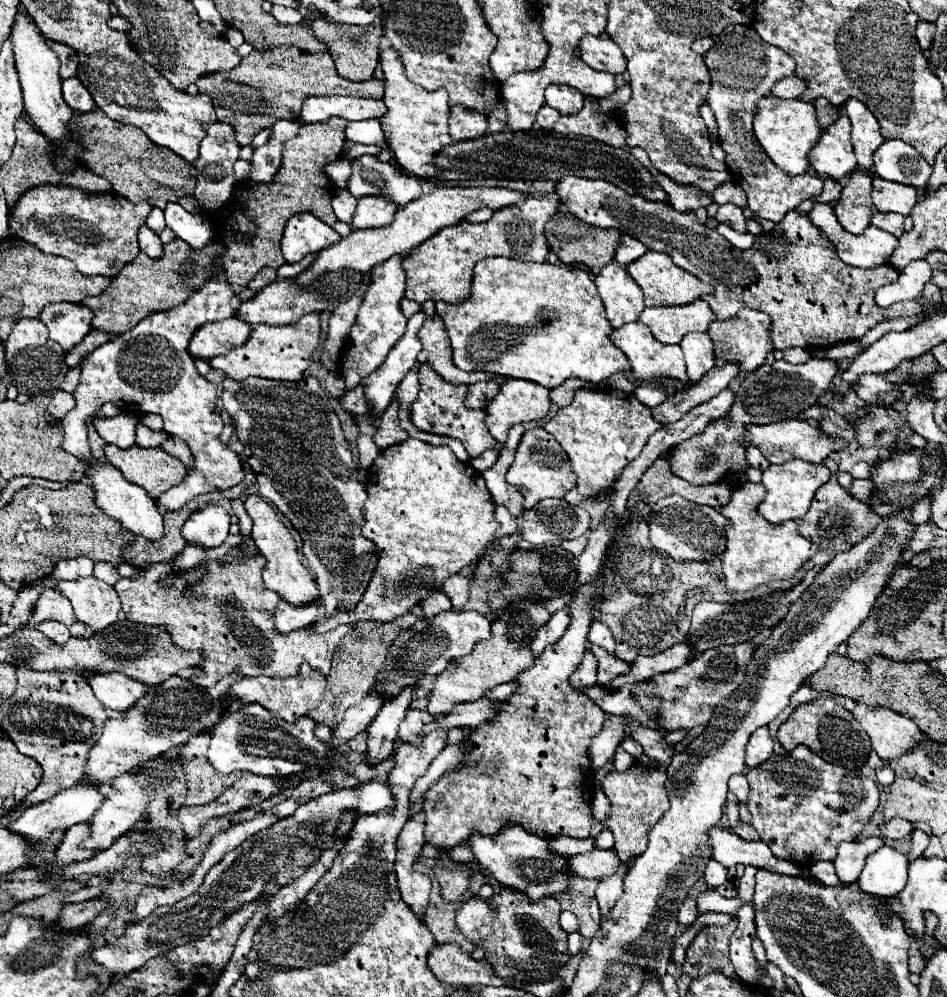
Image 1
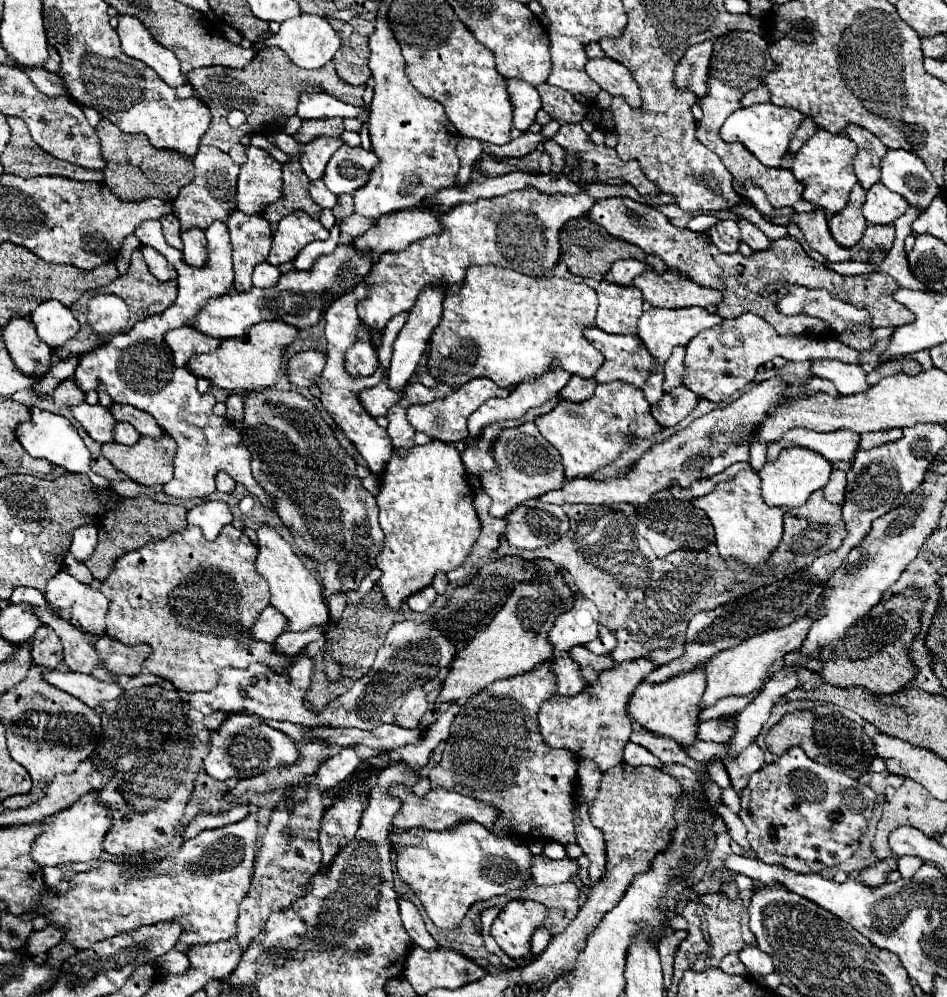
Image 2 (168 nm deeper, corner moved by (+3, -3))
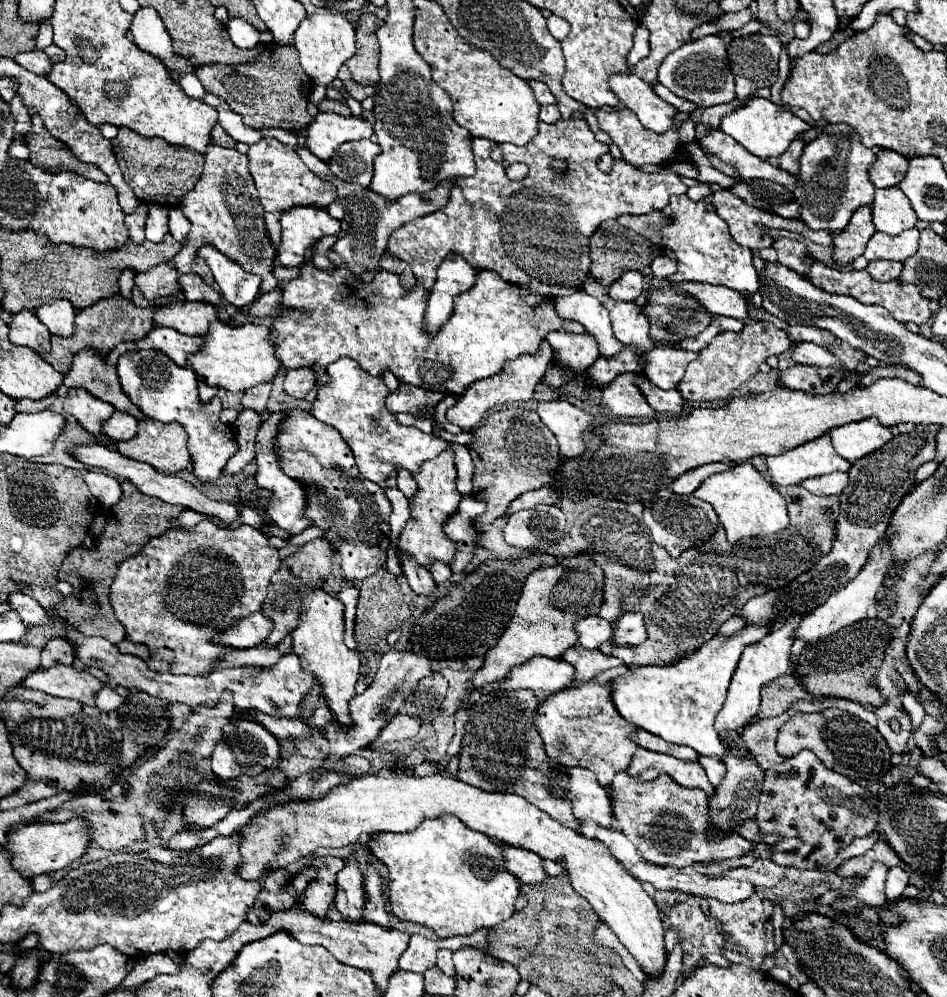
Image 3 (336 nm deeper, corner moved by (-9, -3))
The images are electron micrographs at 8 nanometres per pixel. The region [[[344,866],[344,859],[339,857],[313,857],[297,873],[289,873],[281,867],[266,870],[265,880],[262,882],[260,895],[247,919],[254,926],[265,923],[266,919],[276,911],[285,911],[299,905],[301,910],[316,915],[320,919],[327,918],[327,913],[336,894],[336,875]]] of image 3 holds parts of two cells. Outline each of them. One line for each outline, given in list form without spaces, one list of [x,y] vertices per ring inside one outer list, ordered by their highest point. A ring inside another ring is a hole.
[[[313,857],[304,867],[317,866],[318,872],[299,898],[299,908],[316,915],[320,919],[327,918],[327,913],[336,894],[336,875],[344,866],[344,859],[339,857]]]
[[[317,866],[303,867],[297,873],[289,873],[281,867],[266,870],[260,895],[249,912],[247,922],[258,926],[265,923],[272,913],[299,905],[299,898],[317,872]]]

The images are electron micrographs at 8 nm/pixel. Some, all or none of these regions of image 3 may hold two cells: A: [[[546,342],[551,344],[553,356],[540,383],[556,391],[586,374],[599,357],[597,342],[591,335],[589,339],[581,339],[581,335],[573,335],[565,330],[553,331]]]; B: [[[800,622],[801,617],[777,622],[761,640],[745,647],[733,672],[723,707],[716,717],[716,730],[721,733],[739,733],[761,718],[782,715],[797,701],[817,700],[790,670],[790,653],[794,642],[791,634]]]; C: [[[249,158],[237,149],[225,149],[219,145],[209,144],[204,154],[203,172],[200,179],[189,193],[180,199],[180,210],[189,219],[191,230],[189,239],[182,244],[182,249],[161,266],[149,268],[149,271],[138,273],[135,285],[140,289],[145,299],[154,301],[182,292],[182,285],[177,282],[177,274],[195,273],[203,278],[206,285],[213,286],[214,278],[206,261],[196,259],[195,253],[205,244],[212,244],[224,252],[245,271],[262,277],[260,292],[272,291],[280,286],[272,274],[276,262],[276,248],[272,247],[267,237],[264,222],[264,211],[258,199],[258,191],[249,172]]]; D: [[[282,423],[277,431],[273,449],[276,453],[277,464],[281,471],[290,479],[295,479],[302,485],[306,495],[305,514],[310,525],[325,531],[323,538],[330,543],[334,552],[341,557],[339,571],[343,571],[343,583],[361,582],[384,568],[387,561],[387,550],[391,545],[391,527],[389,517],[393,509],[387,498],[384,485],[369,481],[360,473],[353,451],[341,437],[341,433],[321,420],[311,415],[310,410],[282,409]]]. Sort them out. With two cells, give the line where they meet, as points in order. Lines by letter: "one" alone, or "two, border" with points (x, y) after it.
A: one
B: two, border (790, 673), (777, 676), (760, 689), (757, 719)
C: one
D: one

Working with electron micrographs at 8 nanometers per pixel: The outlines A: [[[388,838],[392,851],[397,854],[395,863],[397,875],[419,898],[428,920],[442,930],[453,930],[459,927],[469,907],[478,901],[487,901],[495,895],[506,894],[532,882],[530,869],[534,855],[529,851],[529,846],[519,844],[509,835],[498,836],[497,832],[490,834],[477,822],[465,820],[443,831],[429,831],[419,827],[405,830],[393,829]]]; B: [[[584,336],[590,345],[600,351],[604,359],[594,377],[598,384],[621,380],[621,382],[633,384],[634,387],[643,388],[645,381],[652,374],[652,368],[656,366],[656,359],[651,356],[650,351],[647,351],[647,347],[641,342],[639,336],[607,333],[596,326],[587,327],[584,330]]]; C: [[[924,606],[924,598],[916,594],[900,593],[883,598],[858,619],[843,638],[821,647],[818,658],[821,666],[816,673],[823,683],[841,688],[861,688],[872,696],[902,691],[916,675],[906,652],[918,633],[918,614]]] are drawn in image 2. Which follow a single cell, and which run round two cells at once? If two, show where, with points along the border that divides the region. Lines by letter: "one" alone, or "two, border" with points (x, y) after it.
A: one
B: one
C: one

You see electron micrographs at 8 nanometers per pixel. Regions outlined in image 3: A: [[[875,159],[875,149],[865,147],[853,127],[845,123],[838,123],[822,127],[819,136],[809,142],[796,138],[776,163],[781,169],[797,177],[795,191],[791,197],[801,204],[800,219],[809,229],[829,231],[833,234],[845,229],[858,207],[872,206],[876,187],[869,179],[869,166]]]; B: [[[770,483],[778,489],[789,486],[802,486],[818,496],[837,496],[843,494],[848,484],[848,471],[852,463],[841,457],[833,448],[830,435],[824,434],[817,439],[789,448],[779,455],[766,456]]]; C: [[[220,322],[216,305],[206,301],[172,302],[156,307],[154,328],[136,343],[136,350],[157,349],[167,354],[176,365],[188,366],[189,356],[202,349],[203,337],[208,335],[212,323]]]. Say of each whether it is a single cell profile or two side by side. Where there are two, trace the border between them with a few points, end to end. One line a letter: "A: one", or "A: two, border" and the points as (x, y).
A: two, border (806, 142), (798, 158), (799, 169), (796, 175)
B: two, border (847, 472), (829, 472), (821, 476), (808, 478), (802, 485)
C: two, border (154, 327), (169, 326), (184, 334), (202, 337)

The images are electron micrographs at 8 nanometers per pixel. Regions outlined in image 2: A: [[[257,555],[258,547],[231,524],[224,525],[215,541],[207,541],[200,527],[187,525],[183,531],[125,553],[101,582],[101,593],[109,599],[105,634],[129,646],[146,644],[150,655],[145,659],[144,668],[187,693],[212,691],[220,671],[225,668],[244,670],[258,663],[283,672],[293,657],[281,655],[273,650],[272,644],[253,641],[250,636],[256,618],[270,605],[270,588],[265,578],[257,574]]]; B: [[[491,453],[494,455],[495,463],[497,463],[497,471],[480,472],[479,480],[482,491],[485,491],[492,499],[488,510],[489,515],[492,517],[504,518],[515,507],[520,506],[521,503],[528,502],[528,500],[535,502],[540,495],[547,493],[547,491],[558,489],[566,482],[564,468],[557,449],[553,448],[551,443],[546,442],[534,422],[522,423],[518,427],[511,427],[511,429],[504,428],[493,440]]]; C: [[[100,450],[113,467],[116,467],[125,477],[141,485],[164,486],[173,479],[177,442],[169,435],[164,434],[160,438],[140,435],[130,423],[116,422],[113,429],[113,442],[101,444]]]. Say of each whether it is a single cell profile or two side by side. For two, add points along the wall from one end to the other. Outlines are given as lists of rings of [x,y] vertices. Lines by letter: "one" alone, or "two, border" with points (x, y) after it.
A: one
B: one
C: two, border (141, 436), (133, 444), (113, 442)

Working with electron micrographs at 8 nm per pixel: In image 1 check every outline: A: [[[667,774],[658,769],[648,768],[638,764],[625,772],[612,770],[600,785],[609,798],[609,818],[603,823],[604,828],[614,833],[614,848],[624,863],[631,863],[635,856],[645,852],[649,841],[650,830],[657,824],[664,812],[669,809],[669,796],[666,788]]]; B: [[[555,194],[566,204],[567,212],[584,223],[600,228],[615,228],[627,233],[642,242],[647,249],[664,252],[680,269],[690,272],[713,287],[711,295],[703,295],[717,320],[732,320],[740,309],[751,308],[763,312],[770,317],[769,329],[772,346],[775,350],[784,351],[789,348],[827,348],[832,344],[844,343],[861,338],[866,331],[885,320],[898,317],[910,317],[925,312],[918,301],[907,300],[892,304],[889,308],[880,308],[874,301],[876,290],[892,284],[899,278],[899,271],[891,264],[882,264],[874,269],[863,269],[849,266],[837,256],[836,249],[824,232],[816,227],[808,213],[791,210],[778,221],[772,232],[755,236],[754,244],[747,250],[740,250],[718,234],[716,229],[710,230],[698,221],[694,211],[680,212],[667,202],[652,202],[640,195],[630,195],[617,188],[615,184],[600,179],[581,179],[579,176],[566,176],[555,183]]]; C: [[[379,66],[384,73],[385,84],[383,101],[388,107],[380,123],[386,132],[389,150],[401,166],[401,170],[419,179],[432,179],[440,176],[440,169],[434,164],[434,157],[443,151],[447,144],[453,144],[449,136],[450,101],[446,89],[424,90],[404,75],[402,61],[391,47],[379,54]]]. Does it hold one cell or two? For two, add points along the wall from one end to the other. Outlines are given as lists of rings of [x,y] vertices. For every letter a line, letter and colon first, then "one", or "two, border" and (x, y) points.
A: one
B: one
C: one

